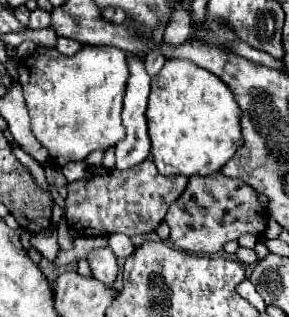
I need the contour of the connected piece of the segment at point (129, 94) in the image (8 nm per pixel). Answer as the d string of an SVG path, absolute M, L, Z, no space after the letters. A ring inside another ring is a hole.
M128 58L130 78L126 84L122 122L126 138L116 144L116 168L128 170L150 156L150 138L146 128L146 106L150 94L150 76L140 58Z

